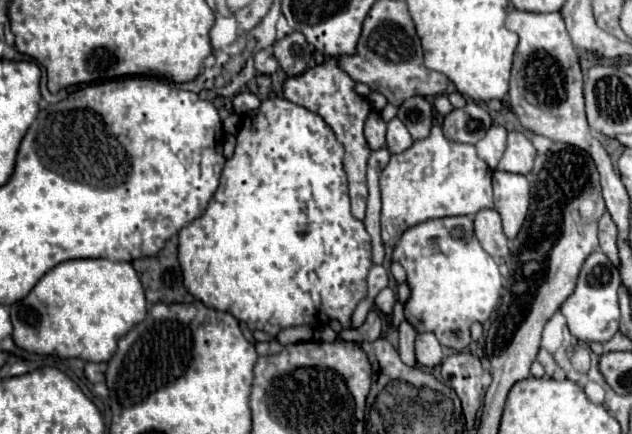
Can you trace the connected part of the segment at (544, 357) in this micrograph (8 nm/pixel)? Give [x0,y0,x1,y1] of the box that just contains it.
[536,348,556,376]

